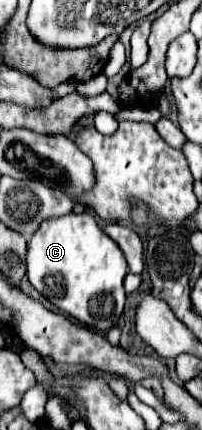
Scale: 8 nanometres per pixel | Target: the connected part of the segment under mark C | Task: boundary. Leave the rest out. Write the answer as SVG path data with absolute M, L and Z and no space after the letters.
M87 211L43 221L27 243L29 283L55 307L97 331L109 331L119 323L125 307L123 279L127 273L127 261L121 249L103 233L95 217Z

